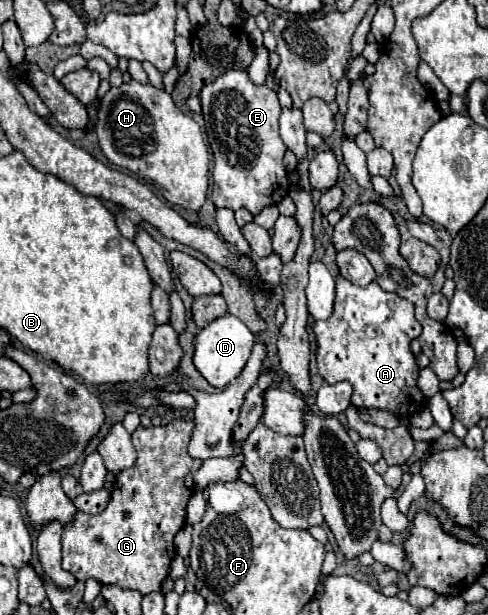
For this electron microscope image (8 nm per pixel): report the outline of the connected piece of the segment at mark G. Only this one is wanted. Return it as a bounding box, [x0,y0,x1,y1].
[62,419,202,595]

